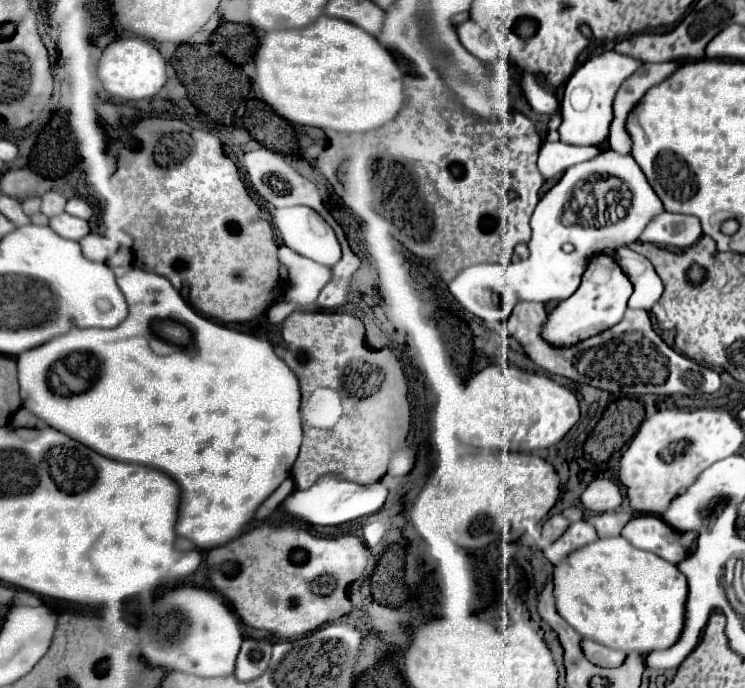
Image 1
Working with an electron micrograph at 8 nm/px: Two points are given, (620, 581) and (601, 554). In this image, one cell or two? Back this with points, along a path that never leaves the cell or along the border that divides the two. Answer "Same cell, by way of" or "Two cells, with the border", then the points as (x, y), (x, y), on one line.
Same cell, by way of (605, 570)

